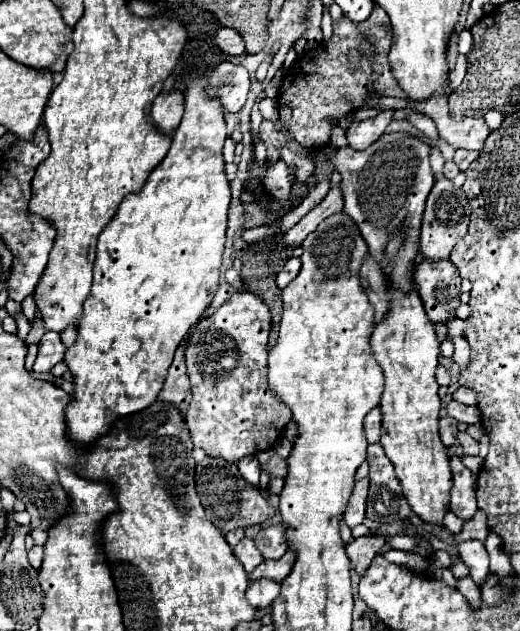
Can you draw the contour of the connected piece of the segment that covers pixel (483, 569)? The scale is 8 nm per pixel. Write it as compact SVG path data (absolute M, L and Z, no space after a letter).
M477 539L463 541L457 545L457 551L461 555L461 561L469 567L473 581L481 585L485 577L489 575L489 557L487 557L483 541L477 541Z

